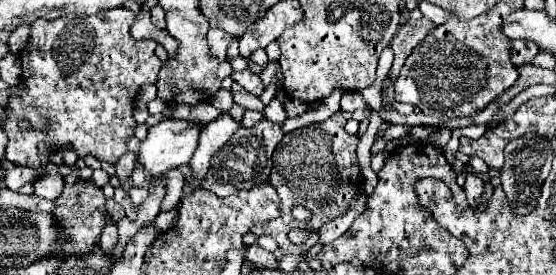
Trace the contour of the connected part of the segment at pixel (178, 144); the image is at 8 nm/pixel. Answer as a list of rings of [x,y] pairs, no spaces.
[[[165,120],[149,128],[147,138],[141,142],[137,160],[149,174],[183,166],[197,150],[201,126],[189,120]]]

